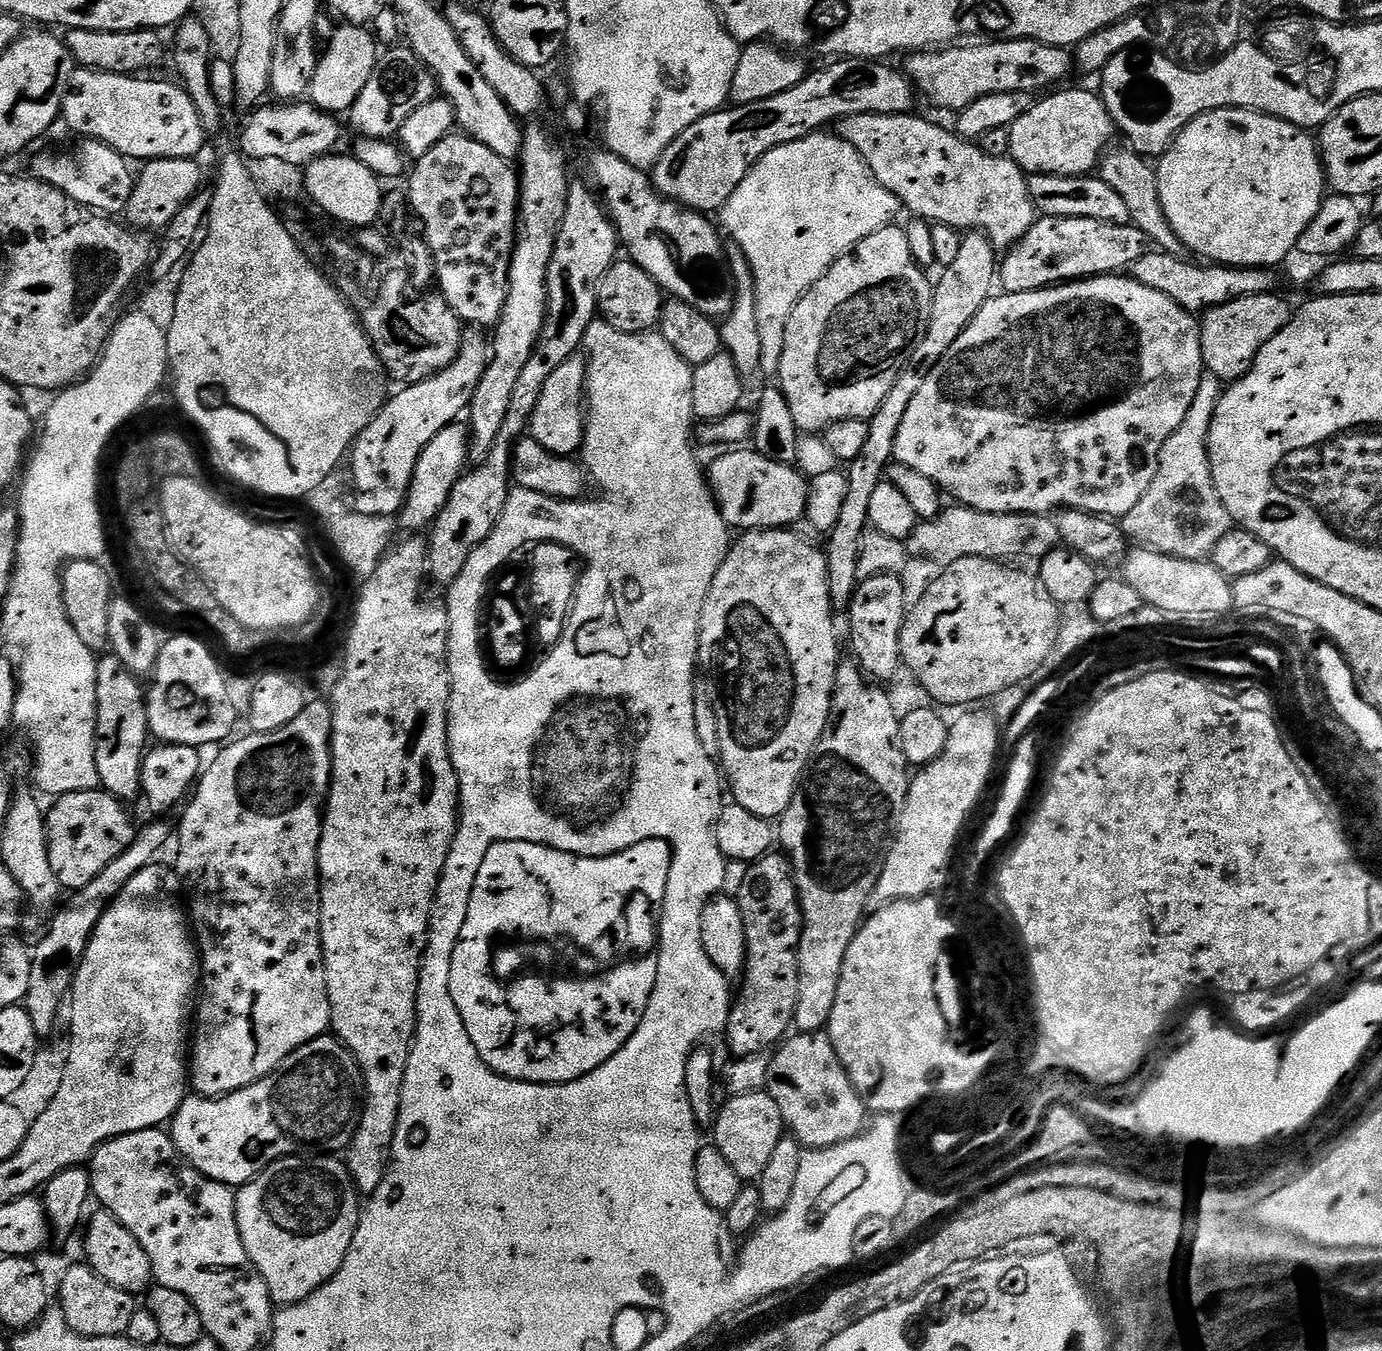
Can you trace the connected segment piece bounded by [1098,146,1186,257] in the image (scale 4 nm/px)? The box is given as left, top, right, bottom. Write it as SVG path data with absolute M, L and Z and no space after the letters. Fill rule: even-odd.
M1113 147L1101 156L1098 165L1100 180L1106 182L1106 186L1110 186L1110 190L1122 194L1122 202L1126 202L1126 206L1130 210L1131 223L1135 224L1138 230L1142 230L1142 234L1148 237L1159 251L1183 257L1186 252L1185 246L1178 238L1178 234L1174 234L1174 230L1162 210L1162 198L1158 198L1158 178L1155 167L1140 153L1132 151L1131 147L1123 147Z

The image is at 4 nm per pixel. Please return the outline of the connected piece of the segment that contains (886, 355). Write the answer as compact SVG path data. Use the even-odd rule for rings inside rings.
M898 226L880 228L876 233L864 237L851 251L838 258L820 278L810 286L809 290L794 306L790 318L786 322L786 334L782 346L782 362L780 363L780 374L778 387L784 393L786 402L790 402L790 414L794 414L794 422L800 427L801 433L816 432L823 433L834 422L842 422L846 418L858 418L859 420L871 420L878 406L882 406L882 398L890 394L890 386L898 382L898 374L910 362L910 354L918 350L922 338L926 334L926 326L930 322L932 313L932 290L933 281L928 281L929 273L918 266L914 254L910 254L910 242L906 238L904 228Z

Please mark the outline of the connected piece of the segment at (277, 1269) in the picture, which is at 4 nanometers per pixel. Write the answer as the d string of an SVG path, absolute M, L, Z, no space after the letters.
M332 1154L283 1156L280 1160L275 1160L266 1170L259 1172L251 1182L239 1188L236 1192L238 1234L242 1234L242 1246L246 1246L246 1254L250 1254L250 1262L254 1262L258 1274L262 1274L262 1278L266 1282L266 1290L270 1290L270 1298L273 1305L287 1306L302 1302L306 1298L310 1298L310 1294L314 1294L314 1290L322 1287L327 1280L334 1278L334 1274L338 1274L342 1262L346 1262L346 1250L350 1250L350 1242L354 1242L354 1230L360 1221L361 1211L362 1197L356 1190L356 1184L352 1180L347 1163Z

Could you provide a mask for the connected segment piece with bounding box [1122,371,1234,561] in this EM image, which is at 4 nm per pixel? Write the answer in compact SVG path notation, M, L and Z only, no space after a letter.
M1205 371L1194 393L1194 402L1190 402L1190 411L1182 418L1182 426L1178 426L1178 430L1166 438L1166 446L1162 446L1158 474L1154 474L1150 490L1142 494L1138 506L1134 506L1130 514L1122 517L1124 534L1129 541L1136 540L1132 542L1167 556L1207 561L1218 542L1233 527L1231 514L1222 498L1218 498L1208 457L1210 422L1214 410L1218 410L1221 391L1221 380L1214 373Z

